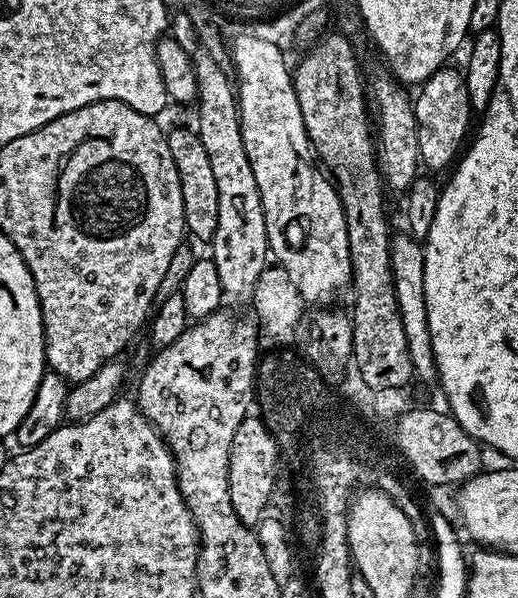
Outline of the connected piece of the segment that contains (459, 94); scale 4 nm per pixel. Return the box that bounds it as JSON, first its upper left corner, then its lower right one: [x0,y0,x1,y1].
[414,67,474,169]

